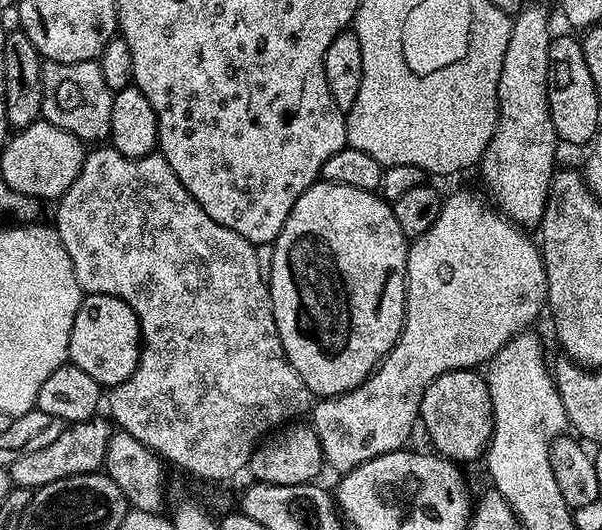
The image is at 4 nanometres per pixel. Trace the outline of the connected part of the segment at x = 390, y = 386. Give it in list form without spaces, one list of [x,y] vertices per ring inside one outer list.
[[[453,193],[446,196],[441,202],[441,214],[431,223],[431,227],[423,235],[412,238],[409,254],[407,255],[407,275],[405,276],[405,325],[401,328],[399,339],[395,347],[381,360],[381,364],[373,370],[373,374],[362,383],[346,393],[340,393],[337,397],[320,398],[312,406],[311,424],[313,430],[319,435],[321,450],[325,456],[325,465],[333,468],[337,475],[351,472],[355,467],[367,463],[384,453],[393,453],[396,449],[404,449],[410,444],[409,436],[413,433],[413,424],[418,424],[421,416],[421,400],[427,391],[427,387],[439,375],[456,369],[477,369],[493,360],[493,356],[502,349],[512,337],[526,332],[529,325],[540,313],[544,314],[547,309],[547,271],[541,258],[541,251],[536,240],[528,237],[522,226],[512,222],[508,217],[502,215],[484,196],[476,197],[473,193]]]

